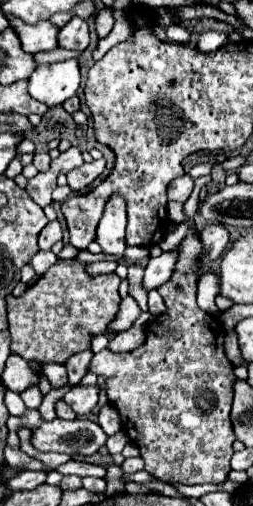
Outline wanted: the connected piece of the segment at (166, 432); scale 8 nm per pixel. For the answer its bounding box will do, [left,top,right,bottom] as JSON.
[89,201,237,483]

